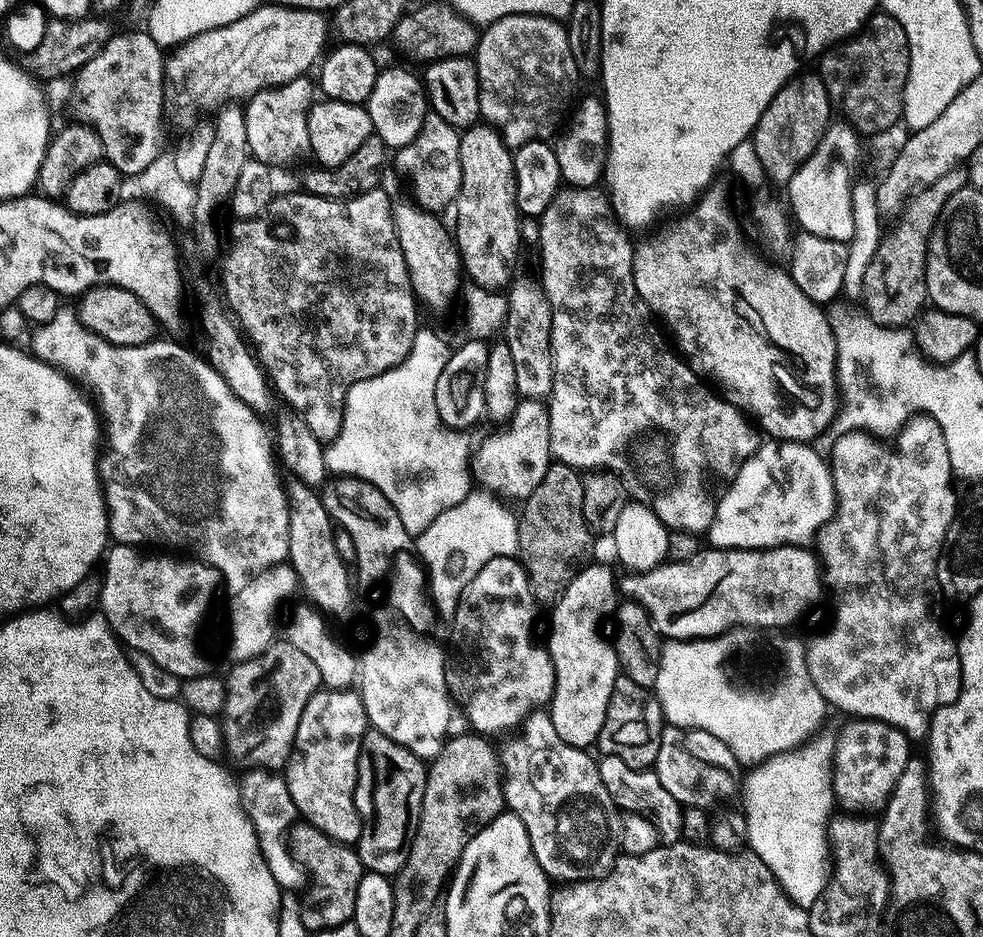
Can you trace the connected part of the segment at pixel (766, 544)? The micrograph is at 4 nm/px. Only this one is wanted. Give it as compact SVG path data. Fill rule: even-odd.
M764 442L743 464L716 504L716 518L706 533L713 548L781 548L783 544L808 546L836 514L836 486L827 459L804 442Z

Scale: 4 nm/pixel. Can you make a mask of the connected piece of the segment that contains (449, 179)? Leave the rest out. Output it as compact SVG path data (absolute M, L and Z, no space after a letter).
M431 108L423 116L422 130L406 147L397 149L395 153L397 166L408 176L414 184L415 201L420 207L429 212L441 213L442 208L448 207L455 201L461 188L461 158L460 158L460 132L450 126L444 118L439 117L438 112Z

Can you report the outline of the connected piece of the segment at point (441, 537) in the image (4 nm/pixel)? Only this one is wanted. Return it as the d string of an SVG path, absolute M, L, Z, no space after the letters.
M472 490L462 503L443 512L440 519L442 531L431 528L417 536L416 551L429 578L430 598L435 611L437 608L444 621L452 620L462 590L490 558L517 555L519 521L517 515L506 507L491 492Z

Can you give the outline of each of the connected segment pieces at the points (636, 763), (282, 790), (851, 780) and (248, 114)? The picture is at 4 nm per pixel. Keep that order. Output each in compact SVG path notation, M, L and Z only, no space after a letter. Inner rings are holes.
M621 674L614 682L614 690L606 706L606 722L602 722L598 737L599 751L605 756L622 758L622 762L631 768L651 769L658 758L660 735L665 727L664 711L655 691L638 686L638 682Z
M252 768L239 781L240 800L244 812L251 822L258 840L260 853L267 863L267 869L274 875L274 880L286 892L299 891L308 882L306 870L296 862L289 847L289 834L299 819L299 812L290 797L289 788L284 778L275 771L265 768Z
M860 722L856 728L856 736L841 743L836 749L836 758L832 767L832 788L835 799L852 807L852 810L876 805L877 808L888 803L888 796L894 790L898 778L902 778L902 770L906 770L906 762L910 758L910 741L899 729L879 722Z
M307 75L295 76L285 84L261 88L243 105L249 153L267 166L284 164L309 151L307 110L314 98L314 84L308 79Z

